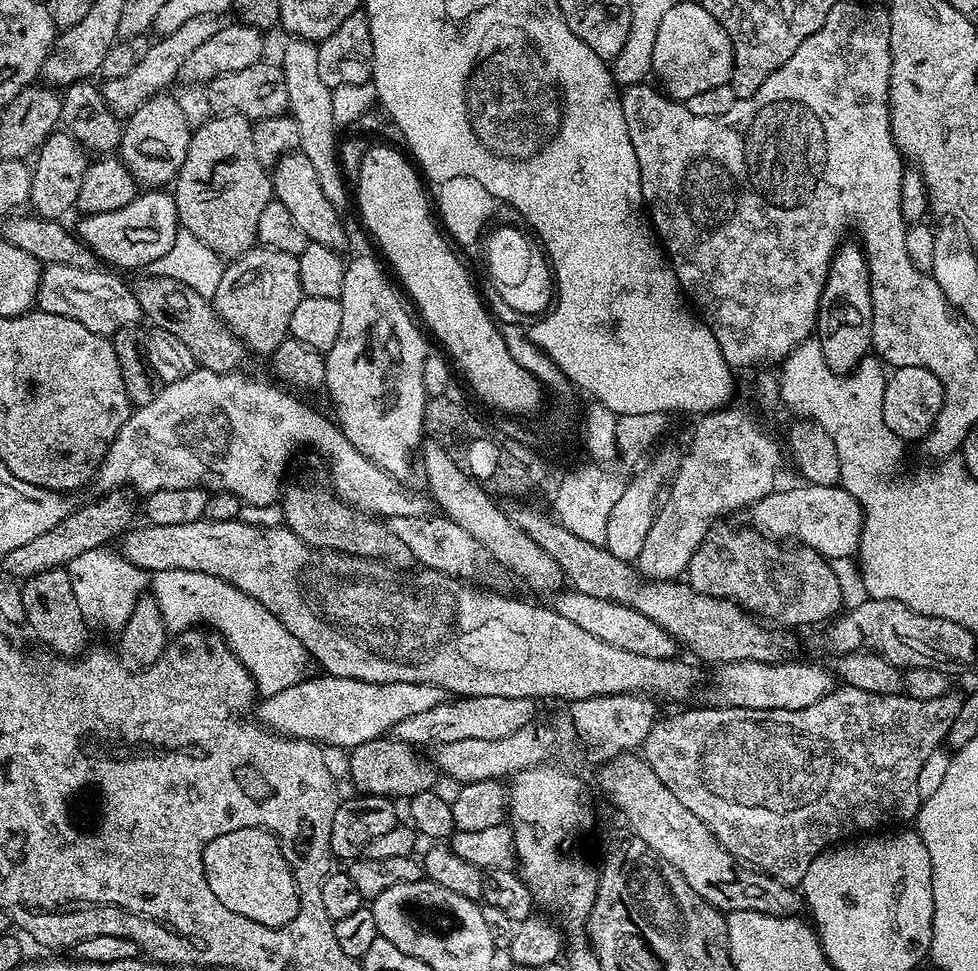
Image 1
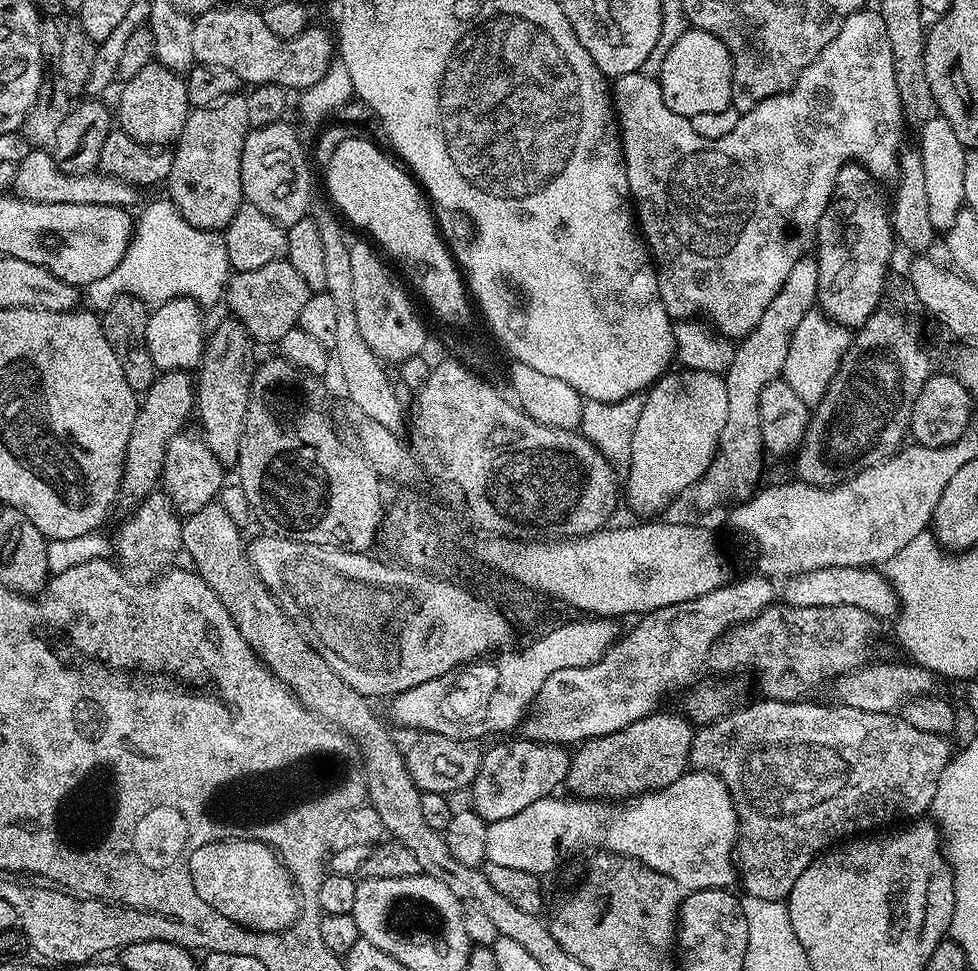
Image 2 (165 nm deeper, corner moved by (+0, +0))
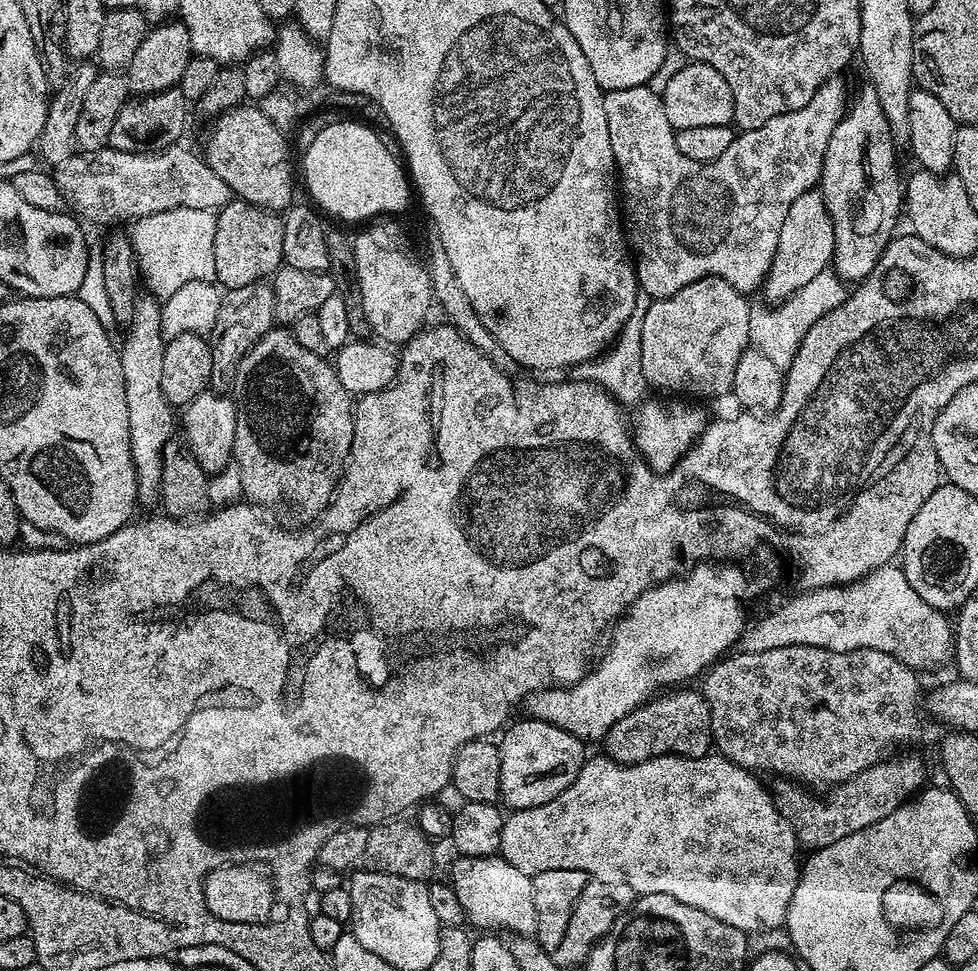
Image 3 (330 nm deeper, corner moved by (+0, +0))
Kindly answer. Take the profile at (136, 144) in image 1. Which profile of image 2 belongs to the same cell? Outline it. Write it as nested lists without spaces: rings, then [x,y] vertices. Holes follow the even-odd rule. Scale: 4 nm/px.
[[[153,62],[142,66],[134,78],[123,81],[122,87],[116,108],[114,104],[119,131],[149,146],[168,146],[180,137],[190,111],[186,79],[181,73]]]

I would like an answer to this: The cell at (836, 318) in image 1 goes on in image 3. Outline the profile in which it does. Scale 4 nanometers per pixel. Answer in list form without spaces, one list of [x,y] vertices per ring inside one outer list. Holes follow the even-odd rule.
[[[864,86],[857,96],[855,93],[851,97],[847,112],[838,126],[834,126],[834,134],[830,134],[818,185],[818,191],[826,202],[826,210],[834,222],[831,267],[845,282],[865,280],[870,270],[878,266],[878,258],[882,258],[888,243],[897,235],[896,223],[902,220],[902,176],[900,180],[900,172],[896,169],[896,152],[898,145],[892,140],[886,114],[882,114],[882,105],[878,102],[878,94],[874,94],[872,87]]]

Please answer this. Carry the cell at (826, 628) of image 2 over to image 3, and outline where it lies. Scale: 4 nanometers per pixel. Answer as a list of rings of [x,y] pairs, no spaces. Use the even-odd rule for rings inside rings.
[[[795,644],[782,646],[769,652],[741,652],[735,653],[733,660],[721,659],[707,669],[703,677],[704,688],[702,695],[712,711],[712,739],[719,755],[733,760],[738,766],[747,768],[757,774],[773,772],[776,778],[787,778],[800,786],[809,789],[824,788],[831,790],[838,784],[844,784],[850,778],[862,774],[870,766],[880,763],[889,754],[895,753],[899,744],[908,744],[920,736],[920,712],[922,716],[922,692],[920,696],[920,680],[913,669],[907,668],[898,658],[890,654],[882,654],[882,650],[859,648],[853,652],[831,652],[818,646]]]

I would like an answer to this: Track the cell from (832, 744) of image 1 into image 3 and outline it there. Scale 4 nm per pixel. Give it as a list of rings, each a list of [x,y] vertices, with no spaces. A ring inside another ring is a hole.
[[[900,756],[895,758],[885,758],[880,763],[870,766],[862,774],[850,778],[844,784],[838,784],[827,793],[825,800],[815,800],[811,791],[797,786],[792,782],[780,782],[774,788],[774,799],[780,813],[790,821],[792,827],[796,829],[796,839],[801,849],[815,850],[822,846],[830,846],[830,842],[838,842],[838,838],[846,838],[846,834],[854,834],[882,818],[886,814],[894,814],[898,806],[902,806],[910,797],[921,791],[925,787],[924,764],[916,756]]]

